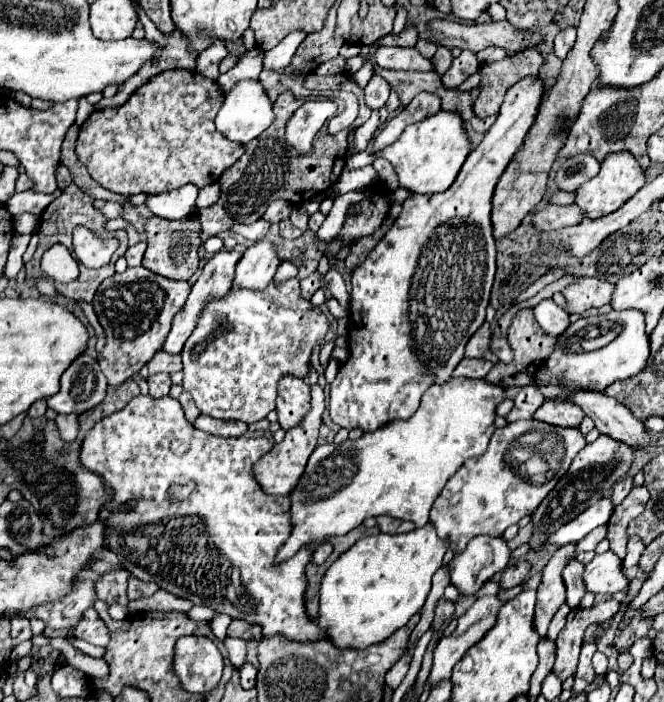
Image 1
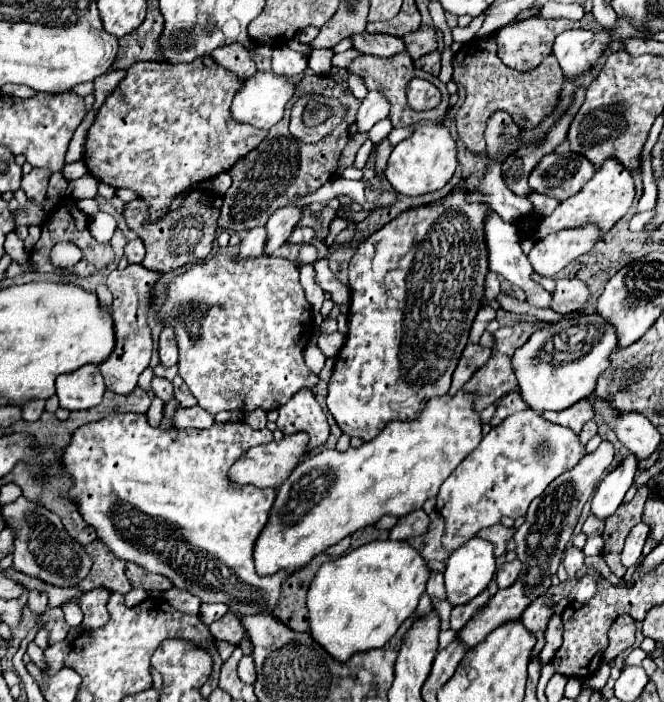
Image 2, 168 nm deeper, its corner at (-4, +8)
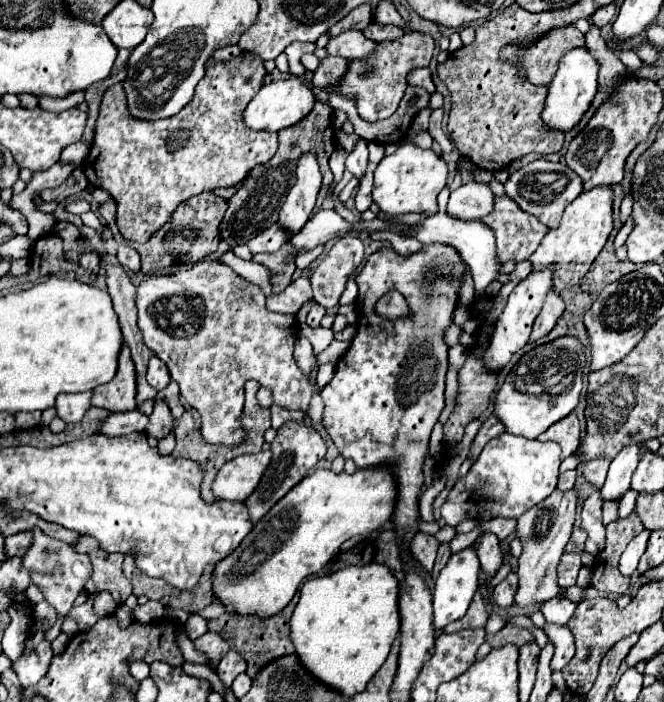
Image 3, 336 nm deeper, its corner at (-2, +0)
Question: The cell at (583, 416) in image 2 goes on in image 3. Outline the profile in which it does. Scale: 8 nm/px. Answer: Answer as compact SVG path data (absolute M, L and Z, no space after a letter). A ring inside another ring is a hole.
M572 412L566 418L558 420L556 424L552 424L542 436L540 440L552 440L558 442L562 448L562 460L570 454L576 452L576 448L580 446L580 420L578 416Z

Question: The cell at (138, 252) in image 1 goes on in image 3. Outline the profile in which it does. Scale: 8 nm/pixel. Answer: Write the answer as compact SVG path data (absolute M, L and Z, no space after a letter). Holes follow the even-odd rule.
M118 246L118 254L116 254L120 266L132 270L132 272L138 272L140 270L140 254L130 248L130 246Z

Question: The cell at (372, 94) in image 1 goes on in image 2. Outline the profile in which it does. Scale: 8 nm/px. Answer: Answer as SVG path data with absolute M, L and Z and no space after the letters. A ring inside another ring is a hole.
M368 92L364 102L356 112L356 126L358 132L368 132L376 122L388 116L388 104L378 96L378 92Z

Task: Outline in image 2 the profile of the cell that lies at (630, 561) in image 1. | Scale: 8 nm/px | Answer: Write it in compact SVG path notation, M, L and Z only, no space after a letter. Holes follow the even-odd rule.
M638 524L638 526L634 526L634 528L630 530L630 534L628 534L628 538L626 538L624 552L622 552L622 564L624 564L626 568L636 566L636 564L640 562L646 536L648 536L646 524Z

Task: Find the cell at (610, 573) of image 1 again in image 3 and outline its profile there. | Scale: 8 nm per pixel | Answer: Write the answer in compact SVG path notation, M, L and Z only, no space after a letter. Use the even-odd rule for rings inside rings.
M556 596L552 600L546 600L540 606L546 622L552 622L552 624L566 624L574 616L576 608L578 608L578 604L568 600L566 596Z

